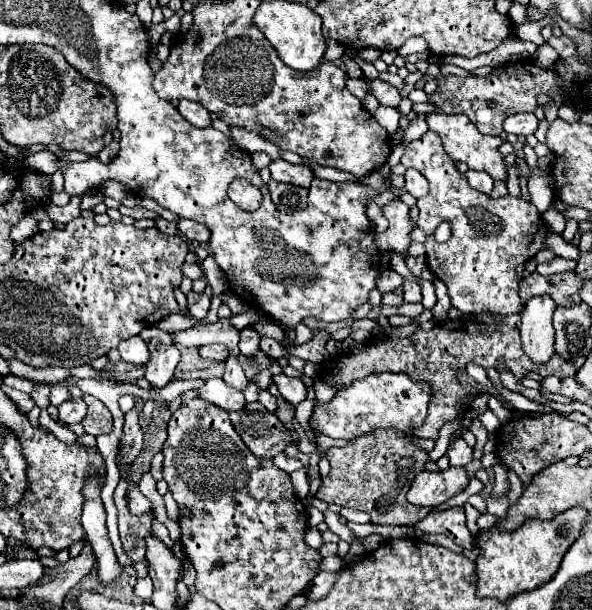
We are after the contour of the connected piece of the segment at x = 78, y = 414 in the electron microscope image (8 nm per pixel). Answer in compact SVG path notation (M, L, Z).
M68 399L58 407L62 423L80 423L88 411L88 405L82 399Z

